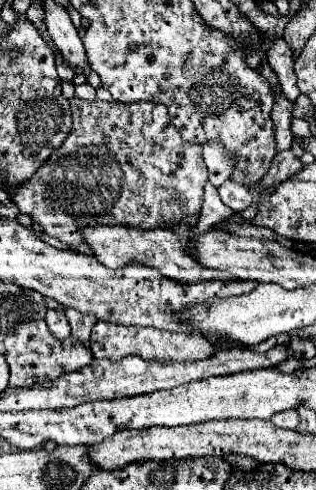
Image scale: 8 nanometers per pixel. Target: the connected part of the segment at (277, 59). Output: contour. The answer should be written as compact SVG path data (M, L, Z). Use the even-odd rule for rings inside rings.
M284 39L280 41L274 41L272 47L268 49L268 63L270 67L278 73L280 77L280 87L282 87L282 93L294 103L296 97L300 95L298 87L296 87L296 75L294 75L294 61L292 61L292 51L290 47L286 45Z

